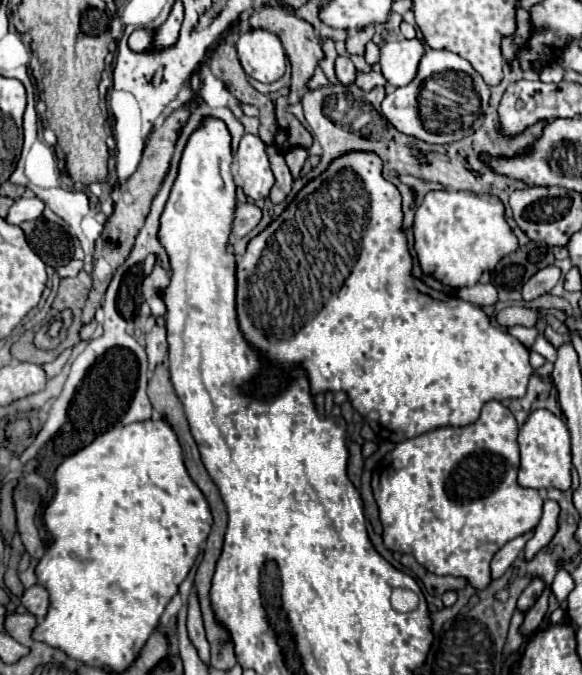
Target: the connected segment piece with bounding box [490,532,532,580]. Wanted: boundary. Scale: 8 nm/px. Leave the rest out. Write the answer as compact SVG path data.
M528 532L528 534L524 534L524 536L518 536L518 538L510 540L508 544L504 544L504 546L494 554L492 564L490 564L490 568L492 568L492 578L494 578L494 580L500 578L500 576L510 568L510 564L516 560L518 552L524 548L524 544L528 542L530 536L532 536L532 532Z

